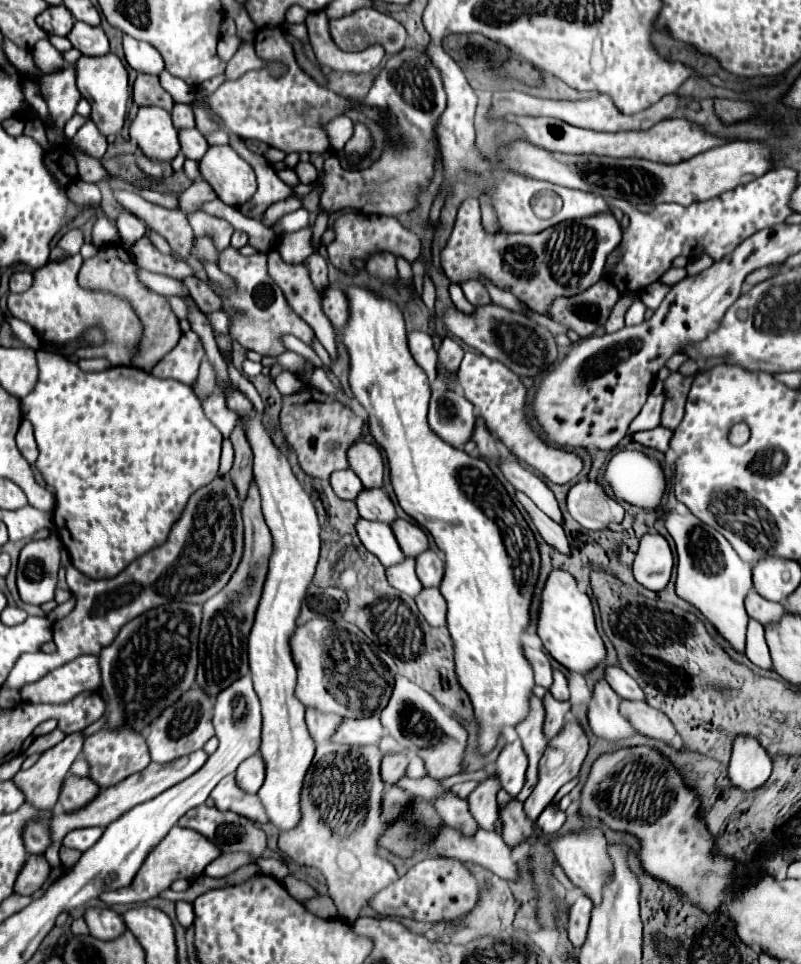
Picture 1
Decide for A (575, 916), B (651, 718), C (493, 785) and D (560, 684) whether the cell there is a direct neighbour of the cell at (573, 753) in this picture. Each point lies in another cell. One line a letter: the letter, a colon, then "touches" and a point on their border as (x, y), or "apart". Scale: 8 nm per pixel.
A: apart
B: apart
C: apart
D: apart

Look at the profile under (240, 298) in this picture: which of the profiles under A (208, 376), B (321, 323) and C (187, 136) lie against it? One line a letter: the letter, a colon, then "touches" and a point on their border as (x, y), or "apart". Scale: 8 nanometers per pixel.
A: apart
B: touches (286, 298)
C: apart

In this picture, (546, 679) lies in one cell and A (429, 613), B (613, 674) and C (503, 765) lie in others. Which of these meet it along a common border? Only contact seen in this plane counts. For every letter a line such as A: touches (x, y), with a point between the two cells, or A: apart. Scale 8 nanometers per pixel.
A: apart
B: apart
C: apart

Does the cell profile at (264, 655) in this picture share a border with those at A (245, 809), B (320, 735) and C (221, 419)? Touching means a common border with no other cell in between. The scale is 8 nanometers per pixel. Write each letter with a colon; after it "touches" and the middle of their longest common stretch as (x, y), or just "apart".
A: touches (263, 808)
B: touches (307, 728)
C: touches (228, 406)

